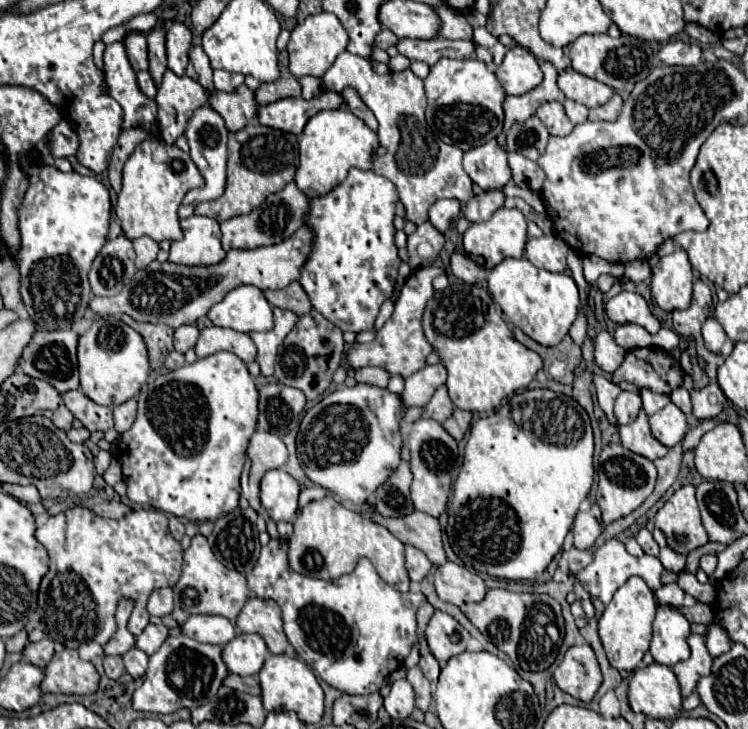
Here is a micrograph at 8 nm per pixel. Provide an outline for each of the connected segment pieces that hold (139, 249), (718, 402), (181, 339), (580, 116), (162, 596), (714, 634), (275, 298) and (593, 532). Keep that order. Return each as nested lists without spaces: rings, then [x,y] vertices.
[[[140,237],[140,239],[134,239],[132,243],[136,249],[136,269],[146,269],[150,261],[156,259],[156,253],[160,251],[158,243],[150,237]]]
[[[710,383],[704,389],[694,389],[690,387],[690,397],[692,397],[692,415],[702,421],[702,419],[714,419],[722,413],[722,405],[726,401],[722,389],[718,383]]]
[[[182,325],[174,331],[174,349],[180,353],[186,353],[190,347],[196,345],[198,329],[194,325]]]
[[[566,99],[564,101],[564,109],[566,109],[566,115],[568,119],[576,125],[576,123],[584,123],[588,119],[588,107],[572,101],[572,99]]]
[[[170,587],[156,589],[156,591],[150,595],[148,613],[150,613],[150,615],[156,615],[156,617],[164,617],[164,615],[172,613],[172,589],[170,589]]]
[[[712,625],[712,629],[706,635],[706,647],[712,657],[718,657],[722,653],[728,653],[728,649],[732,647],[732,641],[728,641],[728,633],[724,633],[720,625]]]
[[[298,281],[290,283],[284,289],[276,289],[276,291],[266,289],[264,295],[266,295],[270,305],[280,307],[280,309],[290,309],[296,315],[304,315],[304,313],[308,313],[312,309],[312,303],[310,303],[308,295],[304,293],[304,289],[302,289],[302,285]]]
[[[592,505],[592,513],[578,513],[574,519],[572,533],[574,533],[574,547],[576,549],[590,549],[594,545],[594,541],[598,539],[598,535],[602,533],[598,505]]]

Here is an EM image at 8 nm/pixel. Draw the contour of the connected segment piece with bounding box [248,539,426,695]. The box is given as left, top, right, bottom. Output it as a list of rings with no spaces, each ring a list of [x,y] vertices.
[[[270,539],[248,575],[248,587],[260,599],[274,599],[282,609],[284,631],[298,657],[312,665],[314,673],[332,685],[334,689],[348,695],[368,695],[376,693],[386,677],[402,667],[406,655],[416,643],[416,611],[426,599],[422,593],[400,593],[380,579],[374,565],[368,559],[360,559],[356,569],[332,581],[310,579],[290,569],[288,565],[288,543],[284,539]]]

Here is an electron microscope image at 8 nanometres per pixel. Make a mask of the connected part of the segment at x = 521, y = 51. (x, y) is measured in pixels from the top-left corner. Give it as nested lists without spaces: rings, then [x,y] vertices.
[[[514,45],[498,65],[496,77],[508,95],[524,95],[540,85],[542,71],[536,57],[528,49]]]

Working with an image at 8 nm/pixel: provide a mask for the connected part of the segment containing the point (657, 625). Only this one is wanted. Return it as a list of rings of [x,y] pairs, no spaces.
[[[658,605],[654,619],[654,633],[650,653],[656,663],[676,665],[690,657],[688,649],[690,621],[674,605]]]

